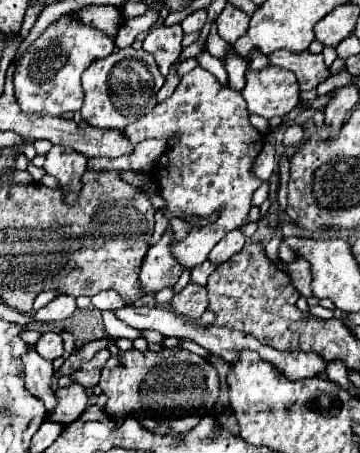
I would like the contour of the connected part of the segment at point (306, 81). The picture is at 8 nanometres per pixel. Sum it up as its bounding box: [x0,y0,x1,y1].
[269,51,329,91]

